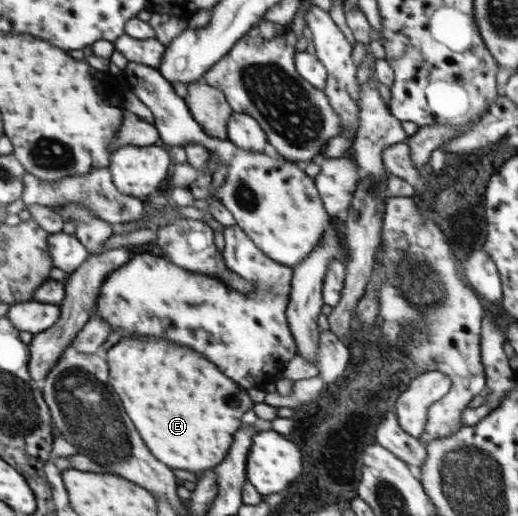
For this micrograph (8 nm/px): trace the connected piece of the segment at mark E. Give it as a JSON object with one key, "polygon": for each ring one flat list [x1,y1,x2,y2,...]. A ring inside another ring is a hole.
{"polygon":[[137,335,123,337,107,350,110,366,110,383,126,405,126,411,134,419,142,439,150,445,150,453,170,469,183,469,190,473,212,470,221,463,231,447,232,433,240,427,240,415,250,407,246,391,234,381,224,377,210,361,186,347,174,347,162,339]]}

